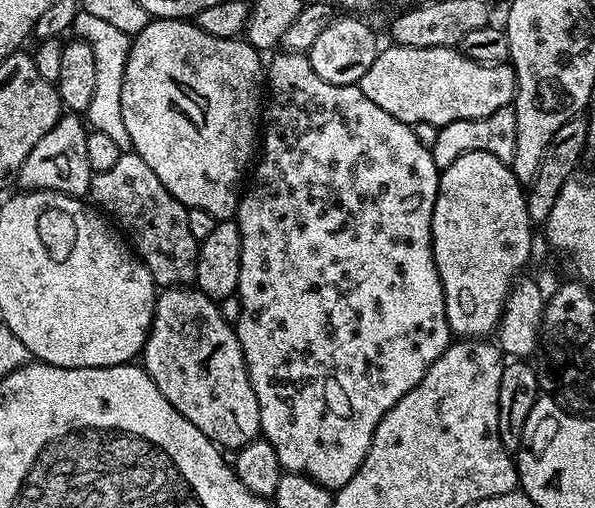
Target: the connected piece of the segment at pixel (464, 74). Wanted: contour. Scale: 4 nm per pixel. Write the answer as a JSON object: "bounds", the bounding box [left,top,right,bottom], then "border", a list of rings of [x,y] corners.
{"bounds":[359,46,516,129],"border":[[[388,46],[388,49],[377,51],[374,62],[366,74],[362,74],[359,85],[362,94],[374,102],[374,106],[382,106],[386,114],[394,114],[402,122],[413,126],[432,124],[438,129],[443,124],[459,120],[486,118],[486,114],[494,114],[494,110],[509,107],[516,98],[516,71],[511,63],[479,64],[463,56],[456,48],[402,48]]]}

